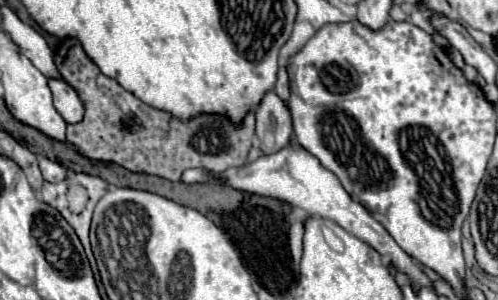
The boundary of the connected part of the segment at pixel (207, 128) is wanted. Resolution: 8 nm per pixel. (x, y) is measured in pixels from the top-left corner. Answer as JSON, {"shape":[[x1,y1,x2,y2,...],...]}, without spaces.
{"shape":[[66,39,56,51,54,61,86,107,84,121,80,125,68,125,66,133,68,143,84,157,112,161,130,171,158,175,168,181,180,181,182,171,190,167,204,167,220,173,232,165,244,165,254,137,254,111,248,111,240,123,218,113,200,113,184,123,168,111,142,103,114,79,106,77,84,53,78,39]]}

